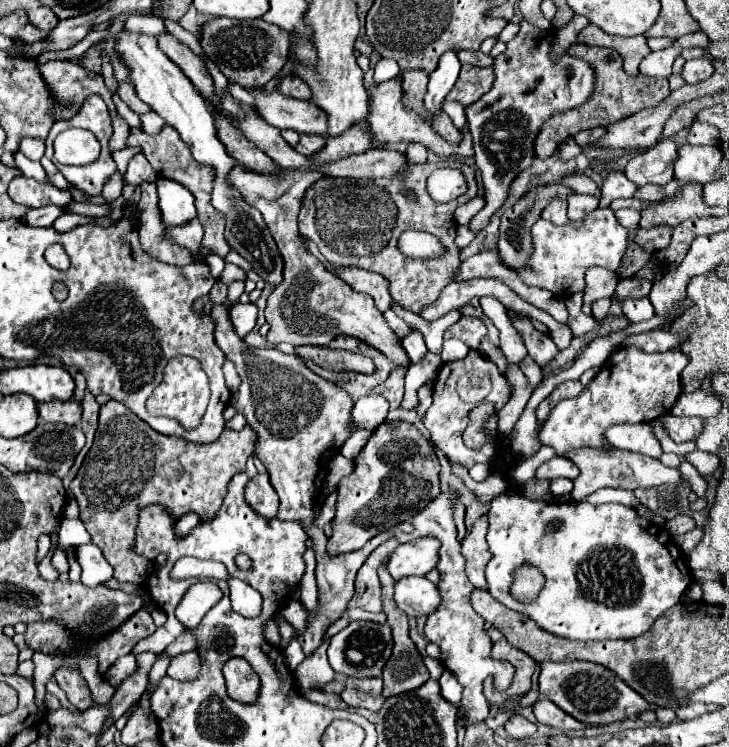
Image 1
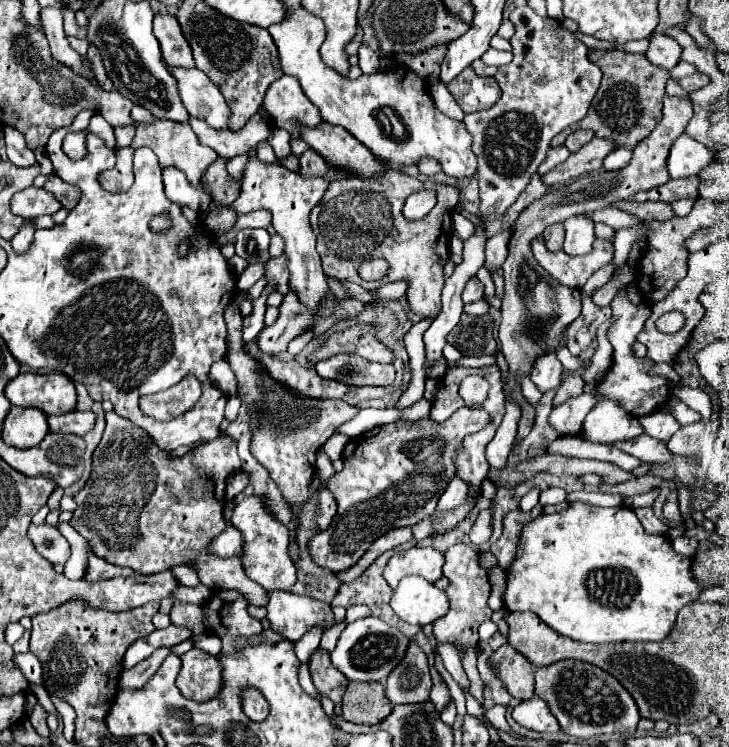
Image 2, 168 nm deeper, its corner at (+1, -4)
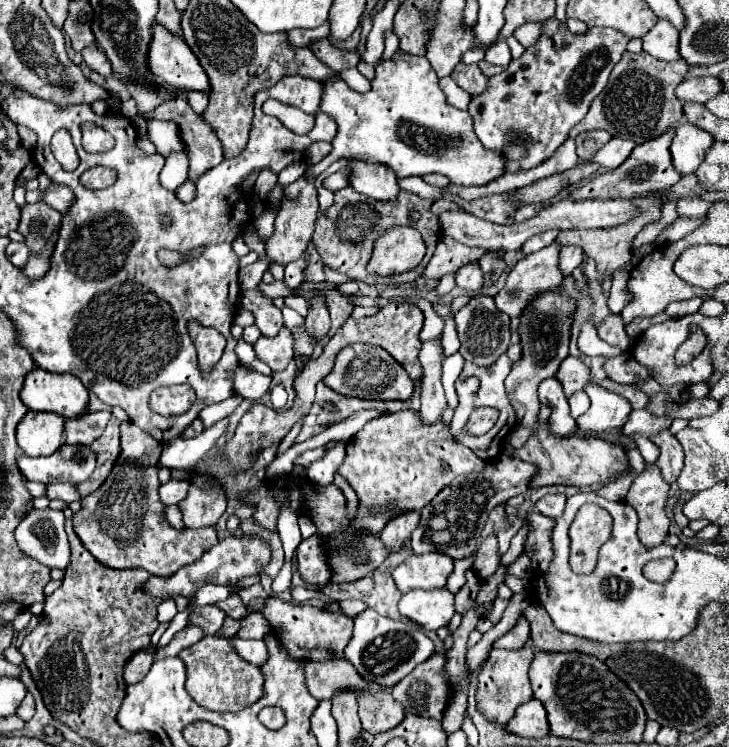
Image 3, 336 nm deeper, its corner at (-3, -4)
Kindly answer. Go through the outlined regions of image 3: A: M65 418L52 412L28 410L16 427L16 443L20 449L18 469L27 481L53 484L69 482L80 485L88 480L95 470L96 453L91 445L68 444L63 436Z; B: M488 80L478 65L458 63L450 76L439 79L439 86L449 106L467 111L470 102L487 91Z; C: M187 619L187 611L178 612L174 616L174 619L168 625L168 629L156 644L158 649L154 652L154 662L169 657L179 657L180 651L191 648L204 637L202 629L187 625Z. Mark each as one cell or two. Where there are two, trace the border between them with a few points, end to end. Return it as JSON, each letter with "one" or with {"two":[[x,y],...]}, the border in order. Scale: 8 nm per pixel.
{"A":{"two":[[64,442],[47,455],[29,456],[20,454]]},"B":{"two":[[450,75],[461,87],[472,99]]},"C":{"two":[[186,624],[165,646],[158,649]]}}

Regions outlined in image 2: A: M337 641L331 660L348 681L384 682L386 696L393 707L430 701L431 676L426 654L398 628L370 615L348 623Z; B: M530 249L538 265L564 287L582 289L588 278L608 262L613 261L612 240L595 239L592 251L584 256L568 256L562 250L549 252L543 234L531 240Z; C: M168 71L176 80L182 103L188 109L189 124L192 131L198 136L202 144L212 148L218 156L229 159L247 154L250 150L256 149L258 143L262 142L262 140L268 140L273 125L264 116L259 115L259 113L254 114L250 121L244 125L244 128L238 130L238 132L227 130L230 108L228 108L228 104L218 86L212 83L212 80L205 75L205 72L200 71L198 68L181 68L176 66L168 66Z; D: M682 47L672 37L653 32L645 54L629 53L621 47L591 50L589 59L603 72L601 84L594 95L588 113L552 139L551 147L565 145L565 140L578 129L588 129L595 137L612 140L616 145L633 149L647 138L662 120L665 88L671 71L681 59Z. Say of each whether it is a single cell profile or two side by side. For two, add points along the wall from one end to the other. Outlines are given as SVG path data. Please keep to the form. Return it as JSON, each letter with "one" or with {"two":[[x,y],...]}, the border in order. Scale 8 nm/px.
{"A":{"two":[[412,640],[407,647],[405,655],[391,670],[385,681]]},"B":"one","C":{"two":[[189,115],[191,114],[203,119],[211,127],[226,130]]},"D":{"two":[[645,54],[645,57],[657,66],[664,67],[670,71]]}}

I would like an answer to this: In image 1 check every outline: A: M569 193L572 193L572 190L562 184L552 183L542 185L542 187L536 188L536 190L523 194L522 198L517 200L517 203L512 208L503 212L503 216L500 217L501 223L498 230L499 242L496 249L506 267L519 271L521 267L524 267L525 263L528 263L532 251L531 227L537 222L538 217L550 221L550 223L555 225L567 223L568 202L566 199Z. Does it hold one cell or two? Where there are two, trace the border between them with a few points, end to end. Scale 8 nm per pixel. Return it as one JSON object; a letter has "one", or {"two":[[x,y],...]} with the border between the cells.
{"A":{"two":[[565,200],[555,196],[540,212],[540,216]]}}

